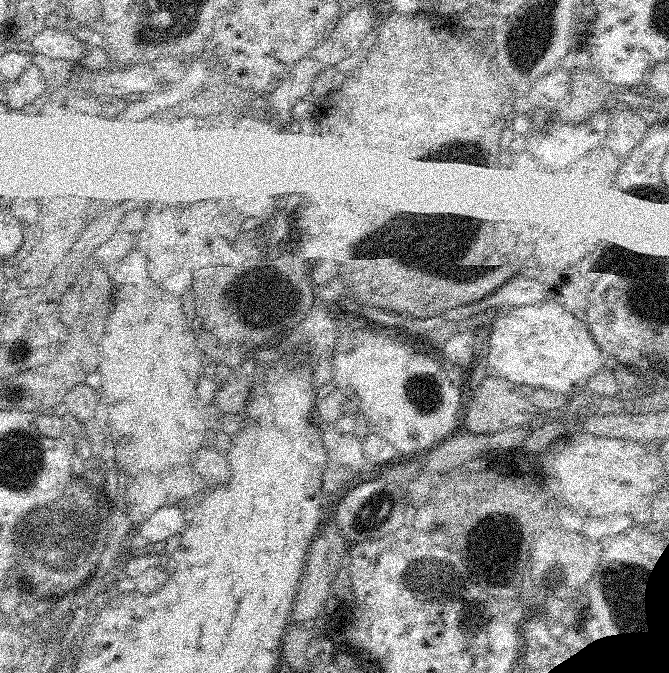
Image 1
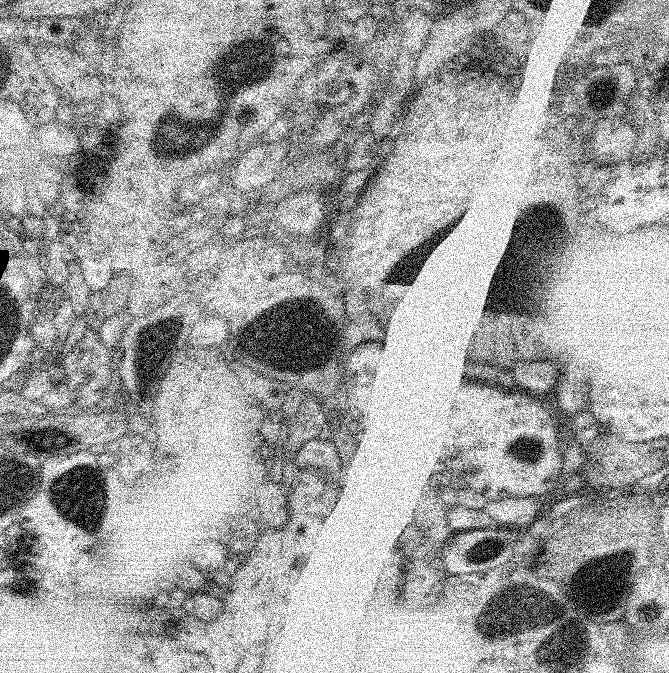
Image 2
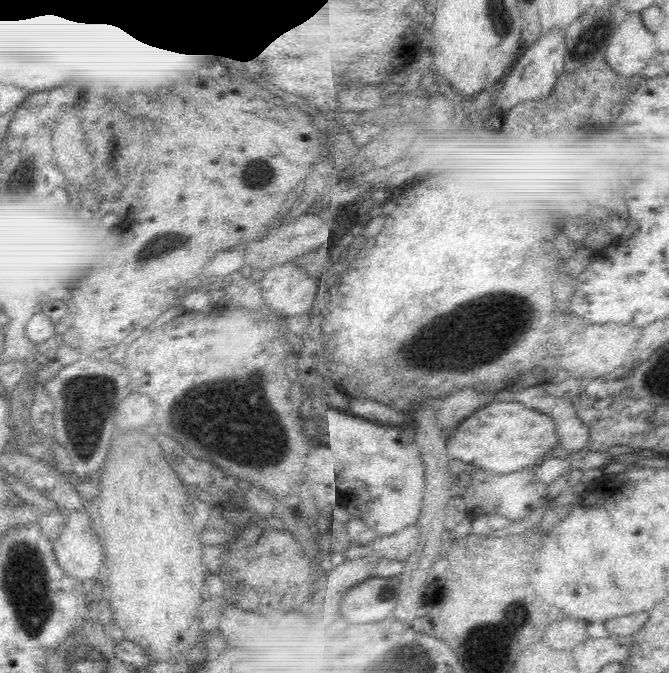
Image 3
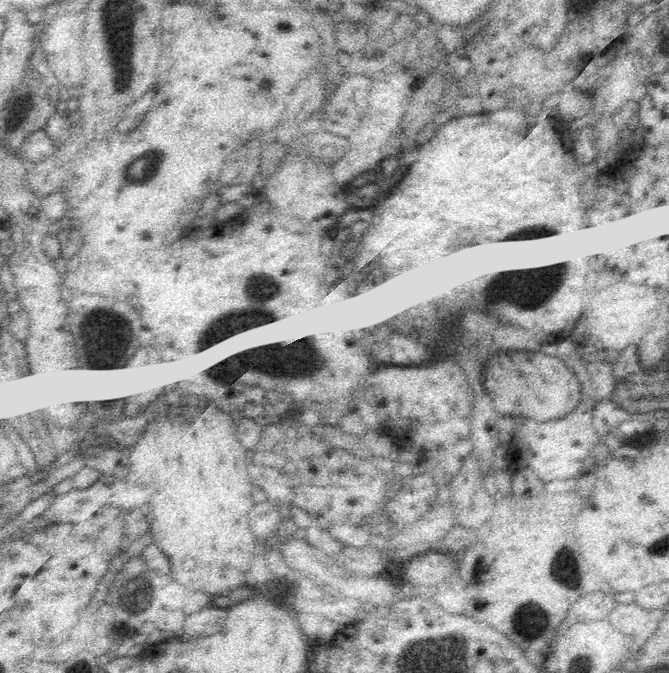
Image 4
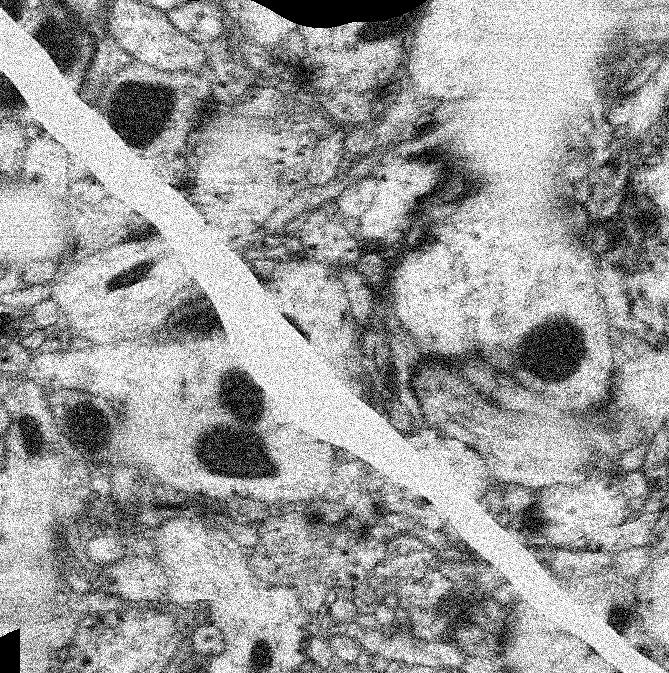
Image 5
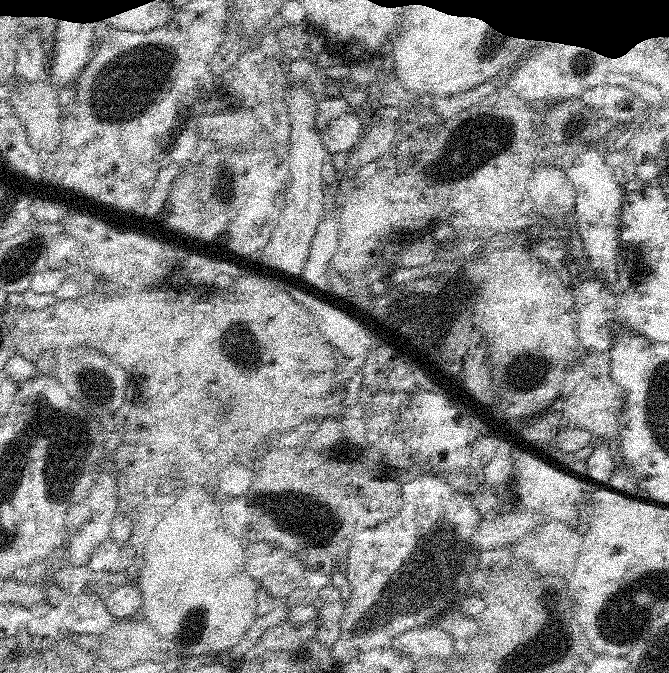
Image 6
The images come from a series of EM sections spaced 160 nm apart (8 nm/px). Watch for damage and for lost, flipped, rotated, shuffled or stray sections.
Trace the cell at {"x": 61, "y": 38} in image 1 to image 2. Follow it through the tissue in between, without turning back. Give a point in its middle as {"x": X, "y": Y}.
{"x": 55, "y": 140}

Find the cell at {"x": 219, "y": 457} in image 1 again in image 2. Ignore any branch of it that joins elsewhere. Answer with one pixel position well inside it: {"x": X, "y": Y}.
{"x": 273, "y": 502}

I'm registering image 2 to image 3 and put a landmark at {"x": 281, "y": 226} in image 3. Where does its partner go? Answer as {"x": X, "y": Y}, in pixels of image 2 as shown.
{"x": 289, "y": 127}

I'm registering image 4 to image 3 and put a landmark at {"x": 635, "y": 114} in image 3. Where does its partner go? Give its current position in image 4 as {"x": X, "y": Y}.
{"x": 667, "y": 22}

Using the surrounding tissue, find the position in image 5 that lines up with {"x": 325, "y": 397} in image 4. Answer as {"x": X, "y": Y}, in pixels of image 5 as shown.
{"x": 307, "y": 496}

